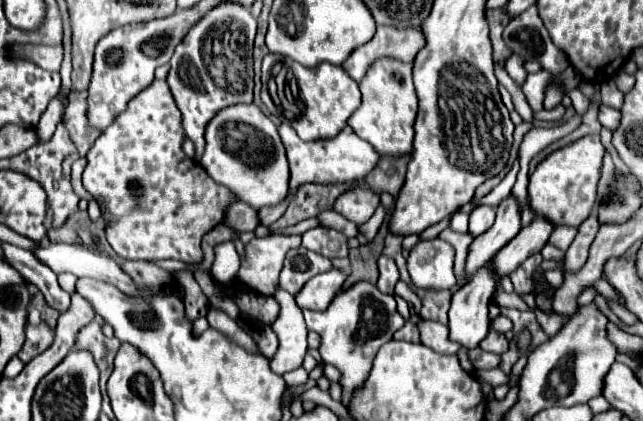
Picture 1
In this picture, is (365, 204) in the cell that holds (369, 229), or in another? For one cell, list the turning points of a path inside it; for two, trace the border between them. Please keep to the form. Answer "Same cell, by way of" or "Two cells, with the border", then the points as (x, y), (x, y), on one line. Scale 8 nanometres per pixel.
Two cells, with the border (358, 226), (361, 226), (363, 223), (369, 221), (369, 219), (371, 219), (371, 217), (375, 214), (375, 211), (381, 206)

